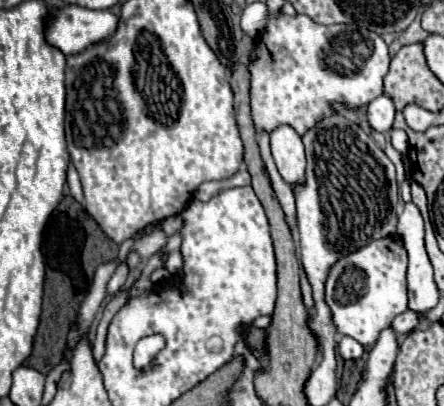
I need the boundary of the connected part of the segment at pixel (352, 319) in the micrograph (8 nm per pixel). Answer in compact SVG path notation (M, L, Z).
M396 236L374 240L368 246L340 258L328 272L324 292L336 330L358 340L362 346L376 344L380 332L386 330L390 322L408 308L406 264L406 248Z

